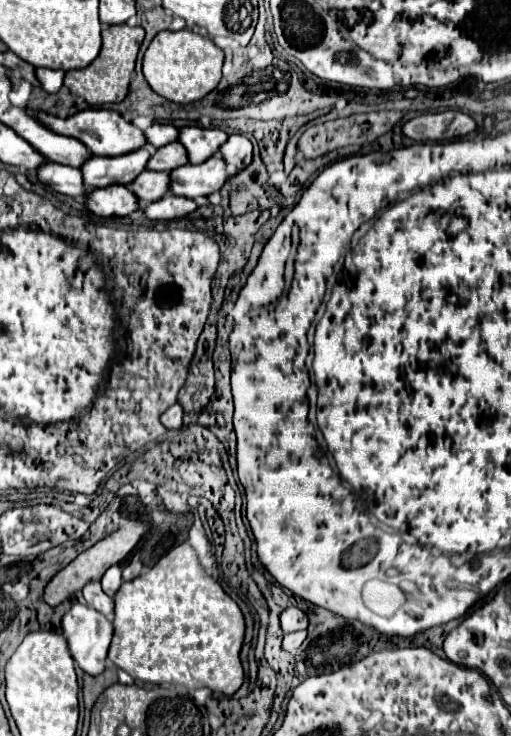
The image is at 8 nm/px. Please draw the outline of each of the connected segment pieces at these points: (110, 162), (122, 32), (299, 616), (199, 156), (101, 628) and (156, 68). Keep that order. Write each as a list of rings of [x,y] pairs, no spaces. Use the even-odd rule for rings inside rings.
[[[140,148],[132,154],[124,154],[124,156],[116,156],[116,158],[92,156],[82,166],[84,184],[88,190],[90,188],[108,188],[114,184],[128,186],[138,178],[138,174],[142,170],[146,170],[150,156],[152,154],[148,148]]]
[[[118,24],[118,26],[108,26],[102,32],[102,50],[98,58],[82,68],[82,70],[70,70],[64,76],[64,86],[84,98],[90,106],[100,106],[100,104],[110,104],[110,102],[122,102],[128,94],[130,86],[130,76],[134,72],[134,62],[140,50],[140,44],[144,40],[144,30],[140,26],[128,26],[128,24]]]
[[[288,606],[282,616],[280,616],[280,624],[284,632],[294,632],[294,630],[302,630],[308,628],[308,616],[296,608],[296,606]]]
[[[186,126],[180,130],[178,138],[184,148],[188,150],[188,158],[192,164],[206,162],[212,154],[220,150],[220,146],[228,140],[228,134],[218,128],[198,128],[198,126]]]
[[[74,602],[70,606],[70,610],[62,616],[62,632],[64,632],[64,638],[68,640],[68,648],[70,648],[70,654],[72,658],[76,660],[76,664],[86,672],[86,674],[92,674],[92,676],[98,676],[104,672],[106,668],[106,656],[108,656],[108,648],[110,648],[110,640],[114,636],[114,628],[112,628],[112,622],[106,620],[98,610],[86,606],[86,604],[80,604],[80,602]]]
[[[188,28],[178,32],[162,30],[154,36],[144,54],[144,76],[156,94],[178,104],[190,104],[218,86],[222,78],[222,62],[224,52],[210,38],[194,34]]]

